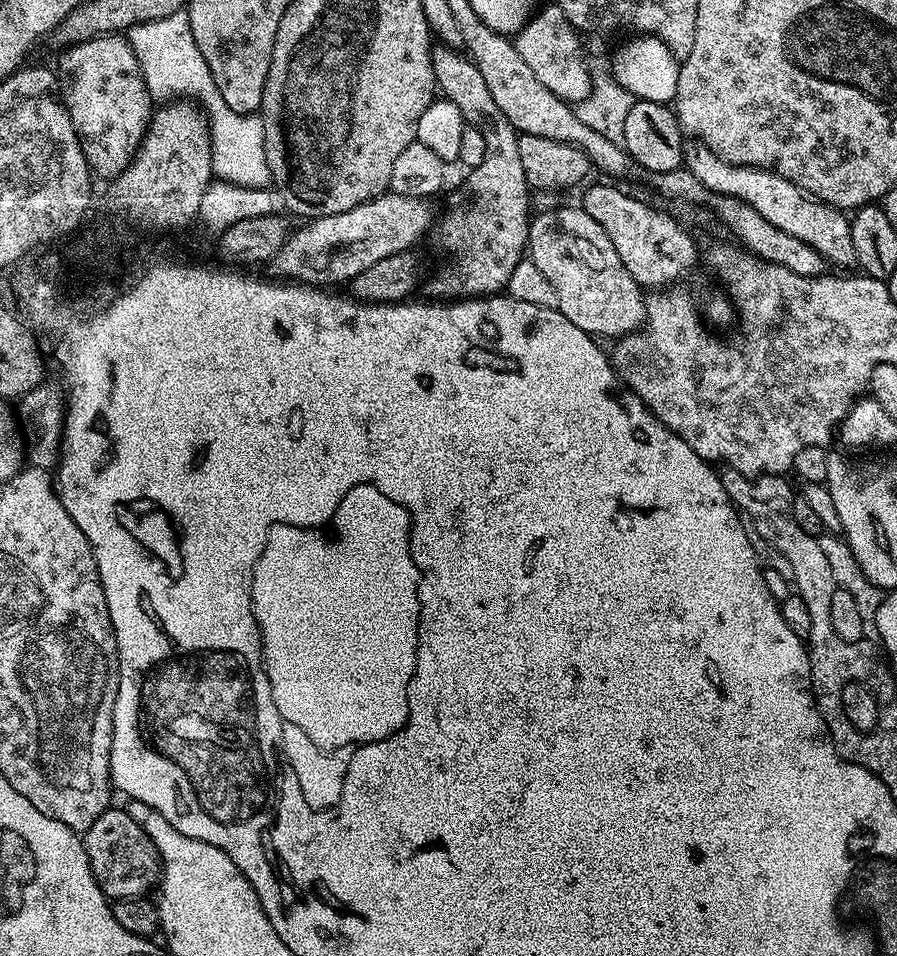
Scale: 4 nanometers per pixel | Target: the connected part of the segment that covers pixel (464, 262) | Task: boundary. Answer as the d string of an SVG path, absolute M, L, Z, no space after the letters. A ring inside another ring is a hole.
M443 46L433 47L432 65L434 66L434 78L439 95L449 100L461 111L465 125L470 128L480 128L482 138L486 138L486 158L482 166L471 169L467 173L468 188L472 191L472 197L461 208L452 208L444 217L439 217L440 244L448 251L448 265L433 278L429 279L428 292L432 298L451 298L452 300L466 300L481 296L494 296L503 293L510 282L510 274L514 274L514 266L518 266L520 260L525 259L528 246L528 226L530 212L528 214L528 195L530 189L526 170L522 170L522 158L518 158L518 133L514 126L502 114L502 109L494 102L482 73L478 66L468 59L463 51Z

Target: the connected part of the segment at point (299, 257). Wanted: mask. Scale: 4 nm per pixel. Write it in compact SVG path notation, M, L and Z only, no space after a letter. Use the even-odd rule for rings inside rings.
M390 190L383 196L376 196L370 202L362 202L362 206L354 206L354 210L346 210L342 214L330 214L309 219L300 229L289 231L282 250L270 261L277 277L288 282L299 282L313 286L336 286L332 284L347 285L362 270L370 270L374 262L382 262L390 254L406 252L417 247L416 243L428 232L428 227L433 227L432 208L427 199L406 198L394 194Z

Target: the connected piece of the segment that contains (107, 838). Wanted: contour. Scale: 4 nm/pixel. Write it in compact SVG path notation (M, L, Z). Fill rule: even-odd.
M110 806L103 812L94 822L94 826L90 826L90 830L83 833L84 849L90 858L90 866L94 878L98 882L98 886L103 890L104 895L113 901L125 900L128 897L143 897L148 891L147 888L157 883L162 875L162 865L160 863L160 855L154 846L154 842L146 834L143 823L135 820L131 814L123 807L116 808Z

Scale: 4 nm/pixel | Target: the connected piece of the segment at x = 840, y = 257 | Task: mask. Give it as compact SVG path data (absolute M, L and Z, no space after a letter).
M692 142L684 149L684 164L712 192L718 192L723 196L733 196L744 200L766 222L778 226L778 230L786 230L786 234L794 234L794 238L802 238L818 252L829 265L840 270L848 270L856 264L854 254L854 238L850 238L851 219L841 209L832 204L824 204L814 196L803 192L797 184L791 184L786 178L782 178L777 172L769 172L767 168L745 168L743 164L728 164L722 158L718 158L705 144Z

